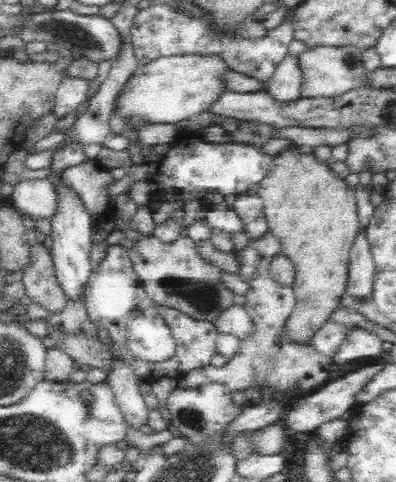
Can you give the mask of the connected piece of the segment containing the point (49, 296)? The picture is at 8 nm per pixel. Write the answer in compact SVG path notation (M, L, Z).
M44 245L32 246L30 250L34 262L24 271L22 281L26 296L34 299L34 303L38 303L46 310L50 310L50 313L61 312L67 305L67 298L57 284L50 252Z

